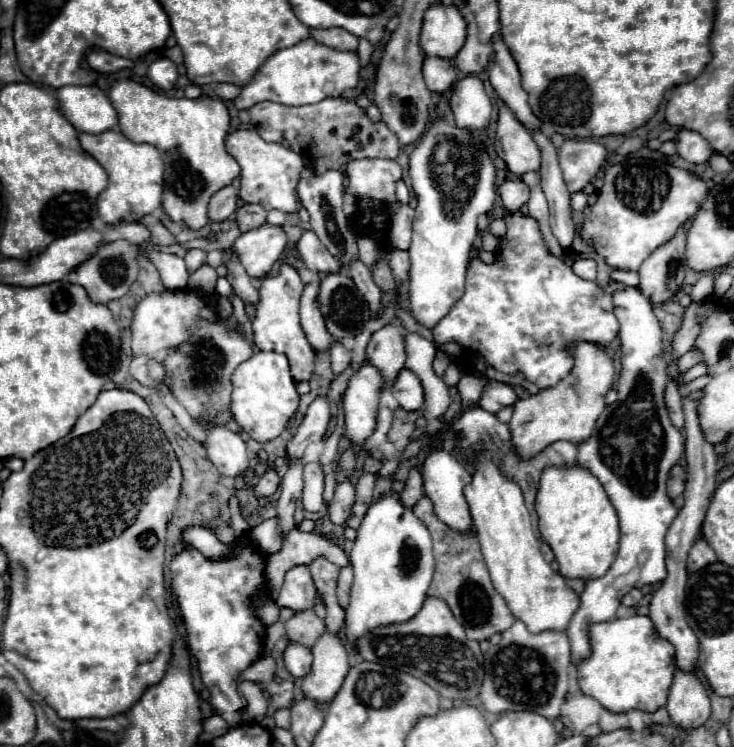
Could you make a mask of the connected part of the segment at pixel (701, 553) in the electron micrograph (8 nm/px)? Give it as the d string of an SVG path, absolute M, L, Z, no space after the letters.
M698 540L688 554L688 572L698 572L702 566L708 566L716 560L716 552L704 540Z

